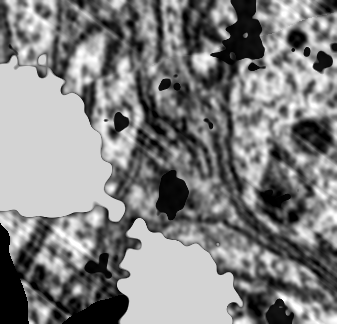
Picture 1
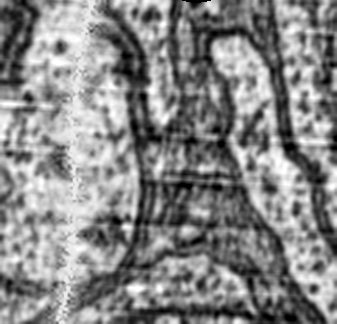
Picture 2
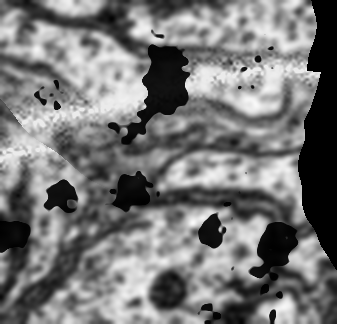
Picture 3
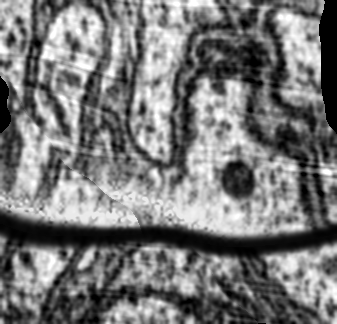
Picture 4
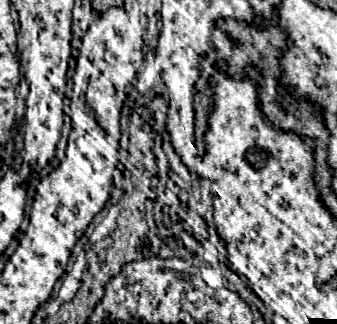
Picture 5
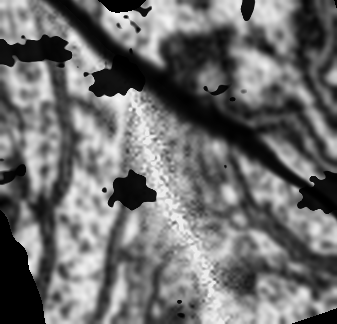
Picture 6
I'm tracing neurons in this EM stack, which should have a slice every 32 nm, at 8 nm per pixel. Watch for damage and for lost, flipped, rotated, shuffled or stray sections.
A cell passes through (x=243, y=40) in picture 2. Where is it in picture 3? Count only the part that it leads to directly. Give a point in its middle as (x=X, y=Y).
(x=94, y=62)

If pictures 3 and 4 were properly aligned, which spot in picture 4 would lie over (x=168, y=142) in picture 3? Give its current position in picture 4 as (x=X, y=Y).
(x=118, y=146)

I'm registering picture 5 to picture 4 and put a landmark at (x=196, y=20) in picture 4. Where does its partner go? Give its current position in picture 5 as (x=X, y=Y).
(x=213, y=4)

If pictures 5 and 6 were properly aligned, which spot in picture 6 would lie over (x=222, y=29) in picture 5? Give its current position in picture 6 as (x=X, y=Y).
(x=169, y=43)

